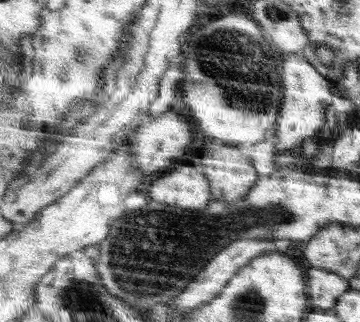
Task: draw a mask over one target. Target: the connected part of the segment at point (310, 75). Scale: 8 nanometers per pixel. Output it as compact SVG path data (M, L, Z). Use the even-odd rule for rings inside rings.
M303 52L290 53L286 56L284 63L286 96L282 108L282 118L280 118L280 128L278 128L278 132L280 132L278 154L304 144L308 138L316 136L320 128L324 128L328 106L334 100L334 92L331 89L334 83L330 78L324 76Z

